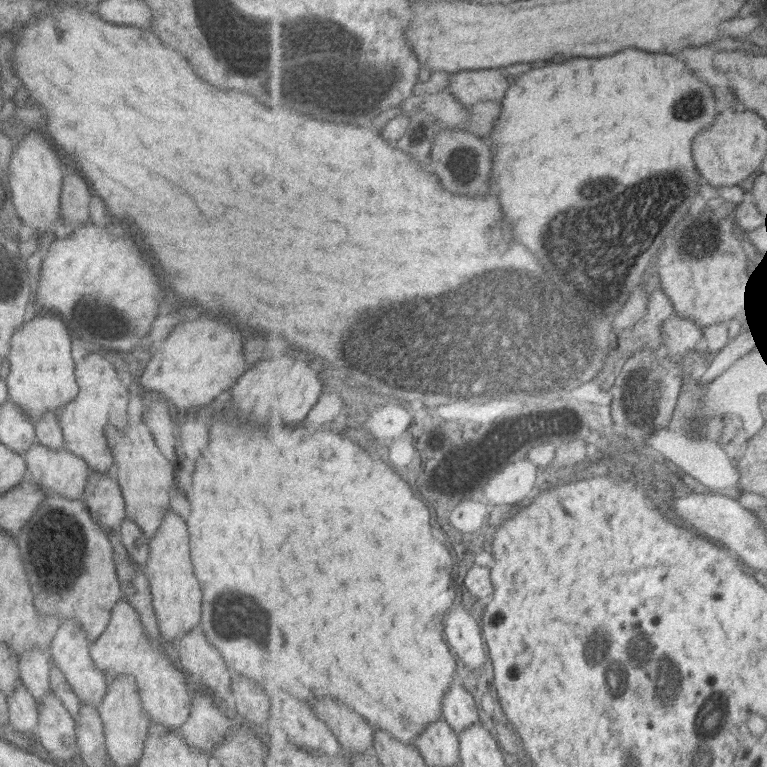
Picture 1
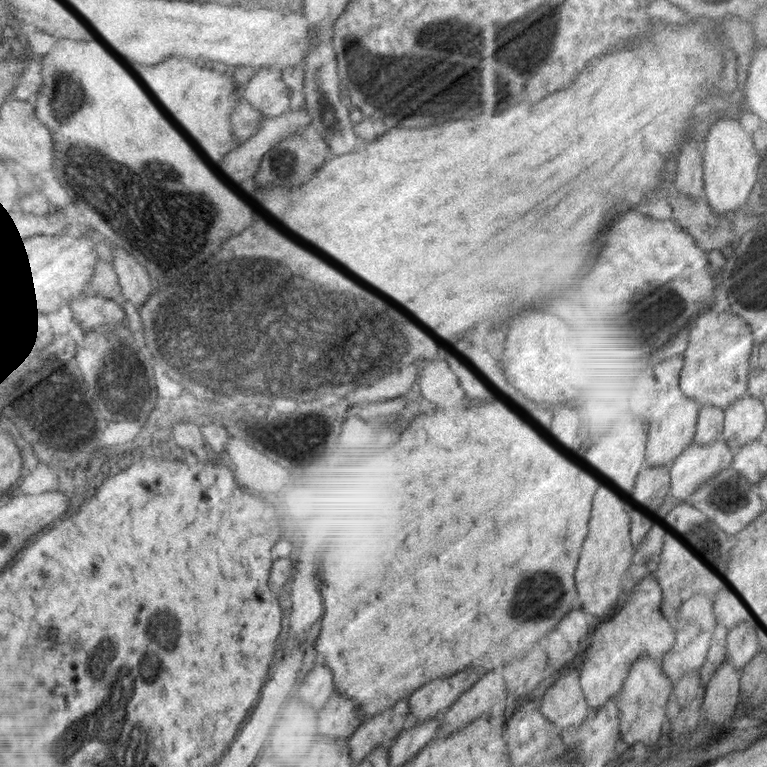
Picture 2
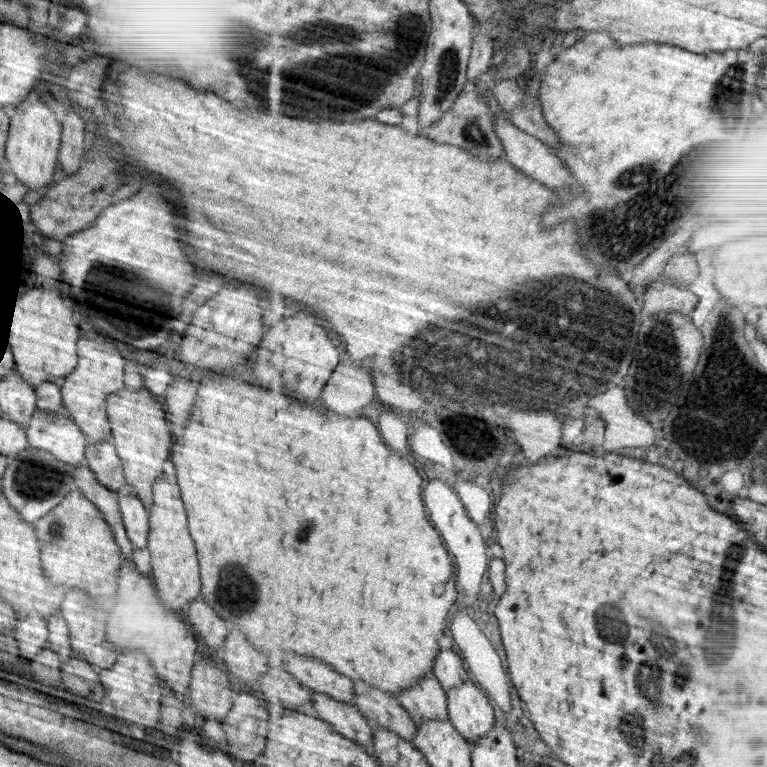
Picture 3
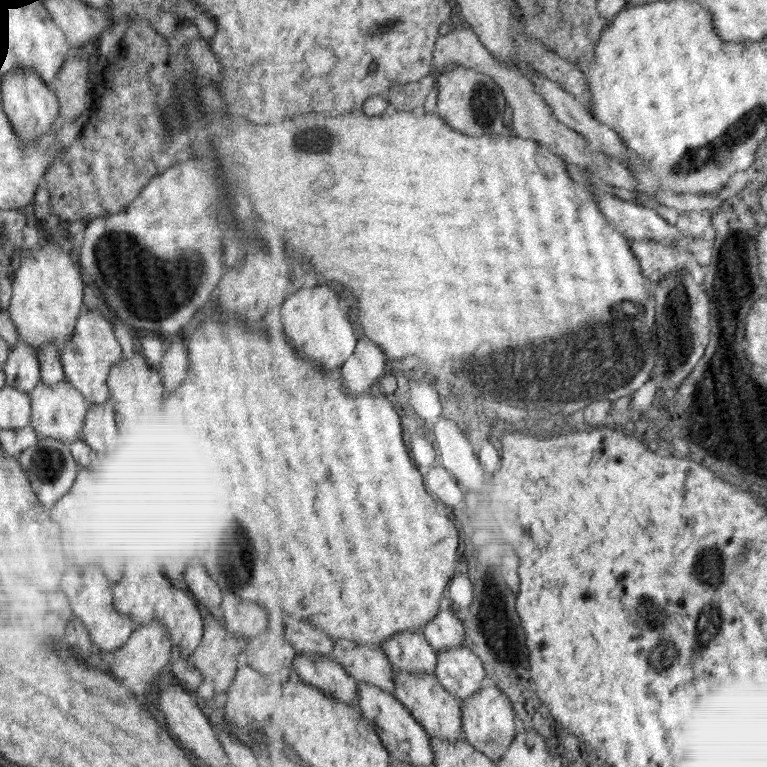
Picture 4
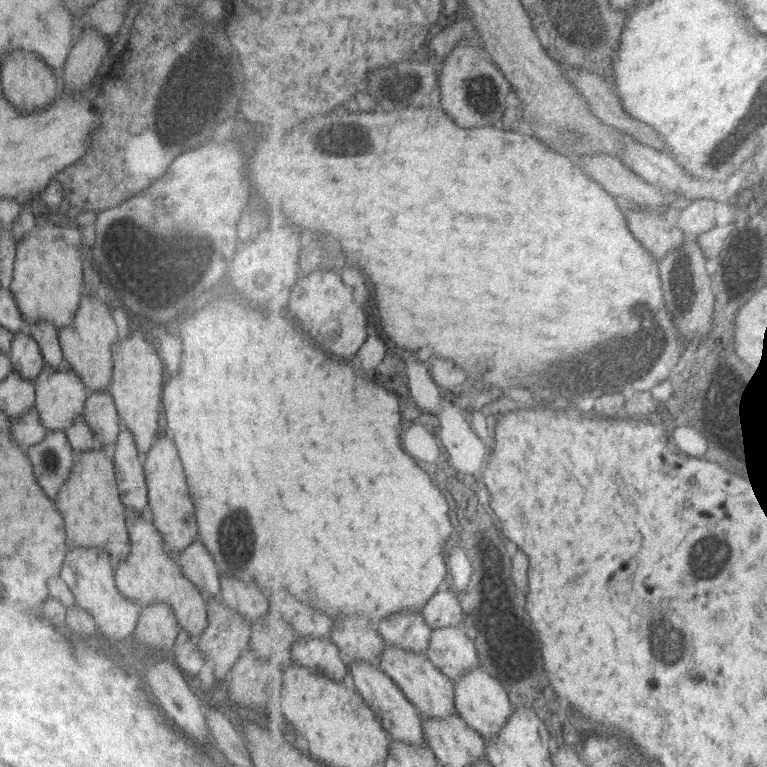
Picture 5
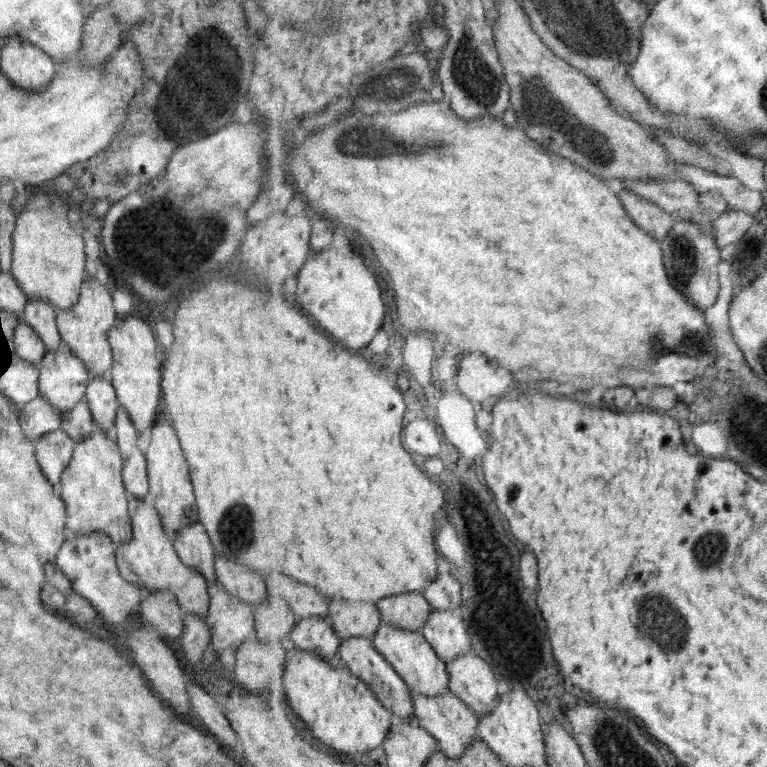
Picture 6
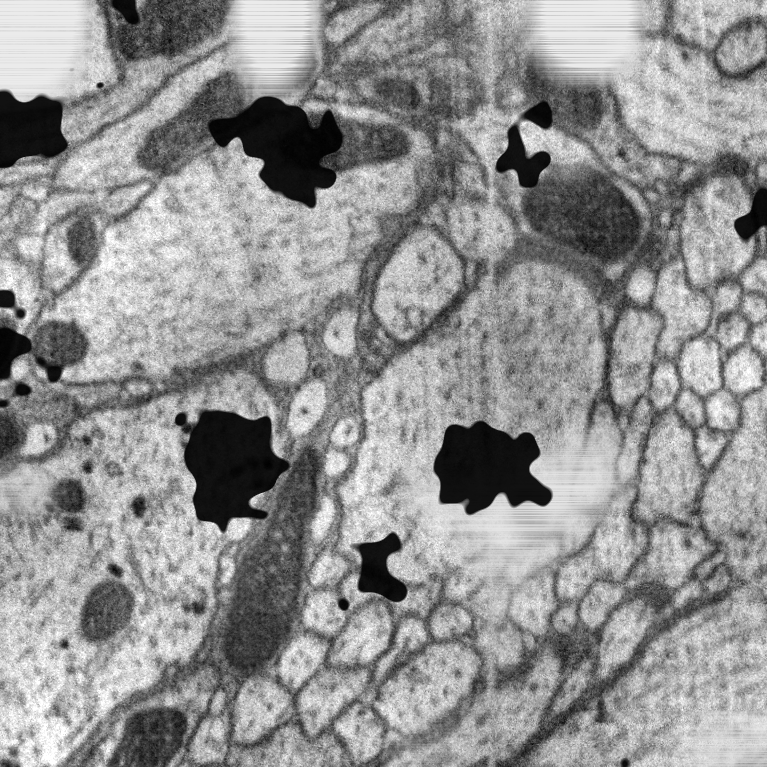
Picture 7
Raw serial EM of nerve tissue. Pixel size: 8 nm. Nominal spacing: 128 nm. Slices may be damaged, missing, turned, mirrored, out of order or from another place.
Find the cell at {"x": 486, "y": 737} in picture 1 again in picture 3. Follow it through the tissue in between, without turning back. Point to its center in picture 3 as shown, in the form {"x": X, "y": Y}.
{"x": 470, "y": 712}

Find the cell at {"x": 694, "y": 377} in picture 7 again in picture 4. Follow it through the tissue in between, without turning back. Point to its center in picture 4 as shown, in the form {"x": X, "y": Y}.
{"x": 55, "y": 410}

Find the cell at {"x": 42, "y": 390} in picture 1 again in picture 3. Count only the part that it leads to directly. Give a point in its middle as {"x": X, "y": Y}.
{"x": 40, "y": 331}

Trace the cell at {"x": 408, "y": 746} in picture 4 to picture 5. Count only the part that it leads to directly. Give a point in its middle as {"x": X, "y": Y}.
{"x": 398, "y": 716}

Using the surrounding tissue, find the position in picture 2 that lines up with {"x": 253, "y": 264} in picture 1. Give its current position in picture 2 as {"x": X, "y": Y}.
{"x": 507, "y": 270}

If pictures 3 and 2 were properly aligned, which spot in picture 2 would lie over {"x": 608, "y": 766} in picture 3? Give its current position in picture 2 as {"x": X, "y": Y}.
{"x": 159, "y": 765}

